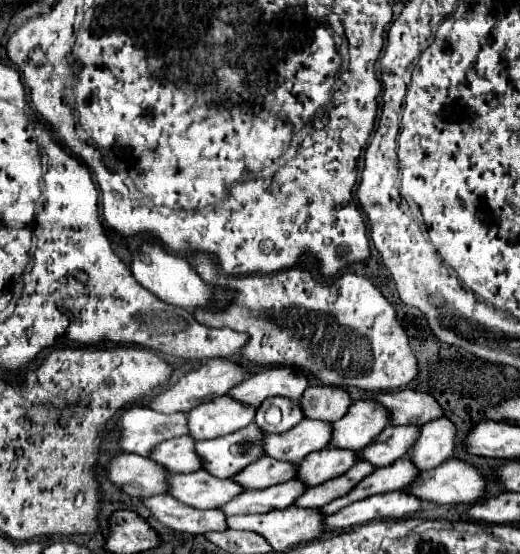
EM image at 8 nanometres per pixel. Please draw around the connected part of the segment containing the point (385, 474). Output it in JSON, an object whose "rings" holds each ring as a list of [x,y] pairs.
{"rings":[[[398,459],[396,463],[392,463],[388,467],[380,467],[374,473],[370,473],[368,477],[364,477],[350,493],[346,493],[344,497],[338,497],[336,501],[330,501],[328,505],[324,505],[320,509],[320,513],[332,515],[332,513],[340,511],[342,507],[346,507],[354,501],[366,499],[370,495],[398,491],[400,487],[404,487],[404,483],[408,483],[408,479],[412,479],[412,475],[416,475],[416,469],[412,467],[412,463],[408,463],[408,459]]]}

